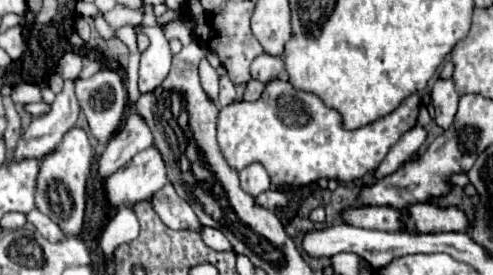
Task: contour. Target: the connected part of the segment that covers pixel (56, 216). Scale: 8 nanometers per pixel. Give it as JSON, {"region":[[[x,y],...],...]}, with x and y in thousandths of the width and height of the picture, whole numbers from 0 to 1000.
{"region":[[[150,458],[130,487],[130,509],[114,531],[110,560],[101,560],[77,633],[77,684],[73,684],[73,756],[101,785],[130,851],[158,858],[170,822],[170,749],[174,749],[174,655],[183,633],[183,589],[187,589],[187,524],[178,509],[178,487]]]}

